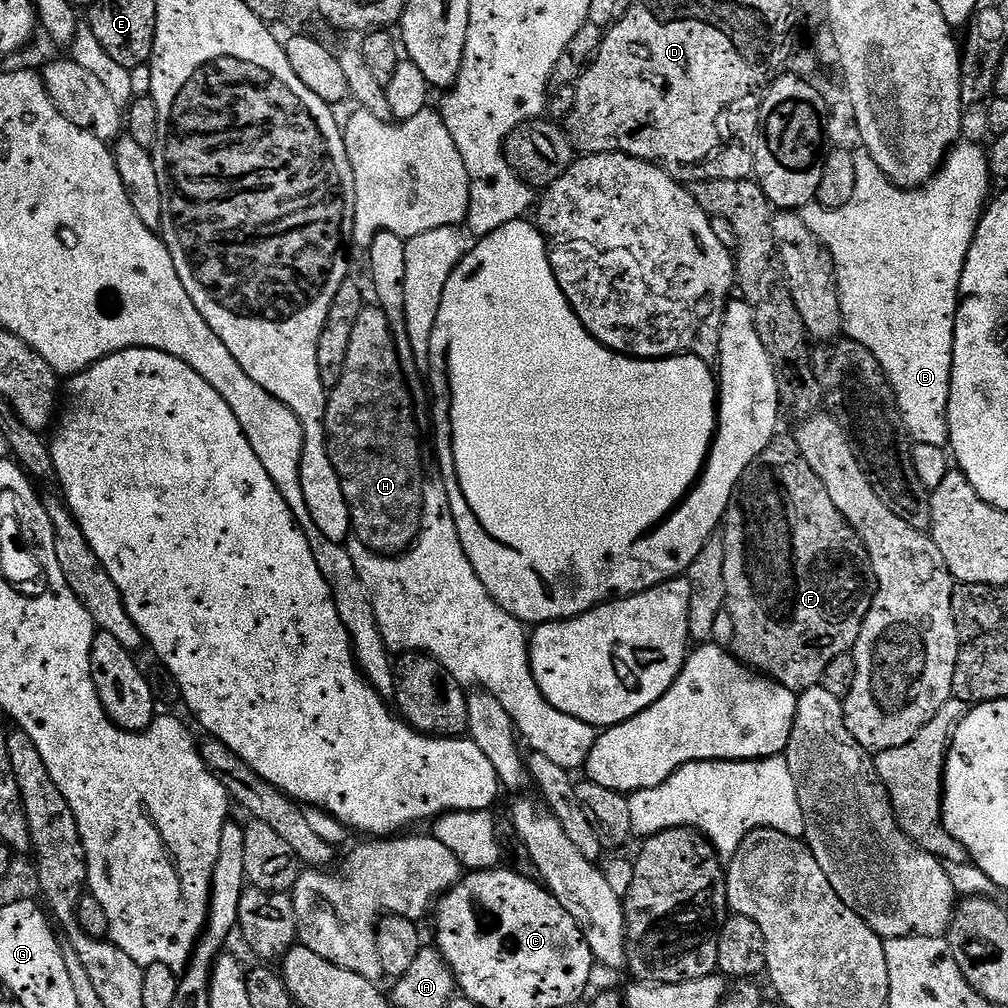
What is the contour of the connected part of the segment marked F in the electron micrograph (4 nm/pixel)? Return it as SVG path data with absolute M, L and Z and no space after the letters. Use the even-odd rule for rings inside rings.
M778 434L762 450L762 454L742 474L742 478L736 484L736 489L728 498L728 509L722 521L722 539L726 550L726 566L724 567L724 581L726 582L726 611L730 618L734 618L734 642L731 651L735 657L743 664L748 665L756 672L763 674L770 680L788 687L789 690L797 694L804 692L808 688L815 688L823 681L826 666L838 658L838 654L851 652L858 642L858 634L862 630L862 622L872 605L872 594L874 591L874 581L872 579L872 564L868 561L868 552L864 548L864 543L860 536L846 522L844 515L834 506L830 499L830 494L826 494L826 486L810 470L806 458L802 458L800 447L796 444L795 435Z

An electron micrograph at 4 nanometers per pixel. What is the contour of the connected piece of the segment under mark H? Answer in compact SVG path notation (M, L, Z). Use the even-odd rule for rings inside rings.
M365 306L350 333L350 350L346 350L342 378L338 378L338 386L328 393L324 429L328 457L334 462L338 482L342 482L342 494L346 494L355 539L380 556L399 556L407 552L422 531L426 471L420 457L420 428L416 425L415 410L413 393L400 368L390 322L379 306Z

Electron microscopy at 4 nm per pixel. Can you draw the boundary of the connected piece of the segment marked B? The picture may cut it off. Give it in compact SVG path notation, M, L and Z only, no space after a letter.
M957 143L945 156L936 175L918 188L899 188L892 184L868 152L857 151L854 174L858 174L858 182L854 186L854 198L841 208L824 208L813 202L806 209L810 230L832 255L847 339L866 346L878 359L894 390L909 437L915 443L942 449L949 447L948 399L960 279L980 217L990 200L988 191L994 183L988 152L976 144L964 143Z

